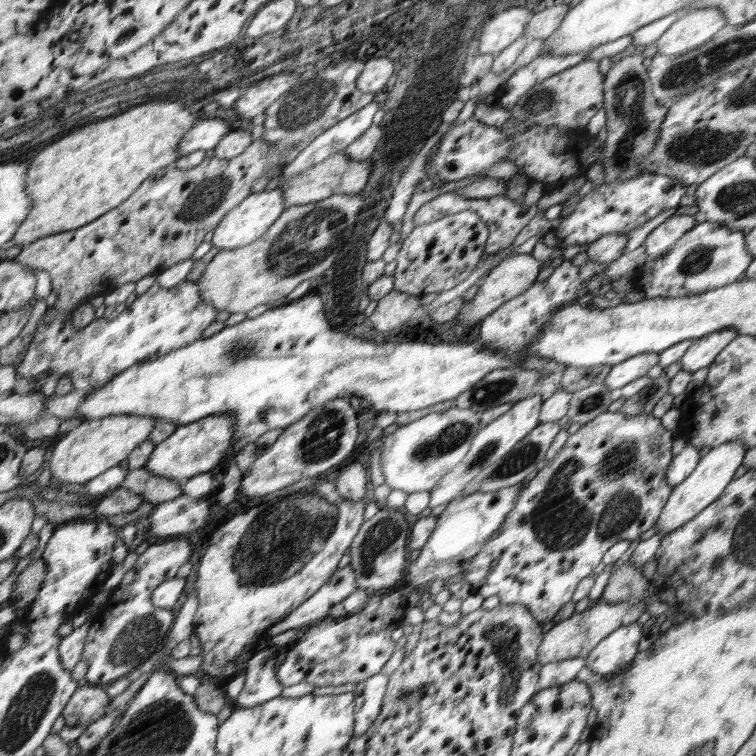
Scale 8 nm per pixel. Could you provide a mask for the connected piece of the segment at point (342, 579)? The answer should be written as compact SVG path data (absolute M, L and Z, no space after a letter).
M349 564L337 570L324 586L320 587L308 600L304 600L287 618L280 619L280 622L272 626L271 630L268 630L268 637L308 625L314 620L321 620L322 616L325 618L334 605L342 602L356 589L358 585L356 585L354 569Z

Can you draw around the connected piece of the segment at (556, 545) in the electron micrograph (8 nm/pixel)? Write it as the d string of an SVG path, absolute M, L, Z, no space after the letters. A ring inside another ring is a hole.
M606 411L581 425L554 458L547 461L525 484L516 512L508 516L491 542L480 550L464 571L462 581L470 582L474 593L484 598L498 596L502 604L523 604L536 622L545 624L574 594L577 584L600 564L604 553L621 540L633 541L656 526L662 517L672 488L660 490L667 481L672 456L672 432L652 413L634 416Z

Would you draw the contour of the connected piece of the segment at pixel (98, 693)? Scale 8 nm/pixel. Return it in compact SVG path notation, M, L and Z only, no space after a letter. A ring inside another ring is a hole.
M81 683L79 690L76 690L68 706L64 708L62 718L64 718L65 725L84 727L84 725L93 724L105 714L109 714L106 712L106 707L109 706L110 700L106 688Z

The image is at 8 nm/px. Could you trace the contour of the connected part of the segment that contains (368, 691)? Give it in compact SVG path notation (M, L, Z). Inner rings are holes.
M374 674L368 680L359 682L353 691L355 696L354 736L366 732L382 711L382 703L388 690L389 675Z

